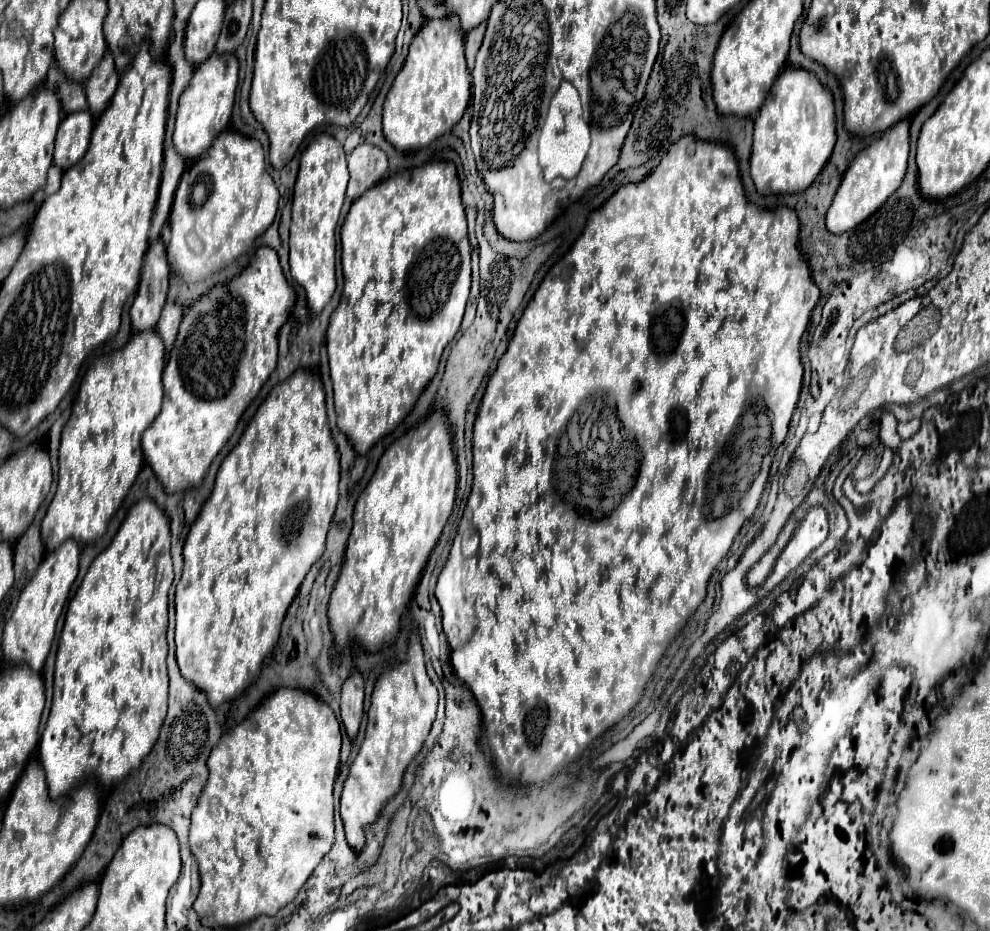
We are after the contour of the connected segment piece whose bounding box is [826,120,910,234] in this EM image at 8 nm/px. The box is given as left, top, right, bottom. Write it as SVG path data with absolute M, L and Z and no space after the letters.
M900 120L896 126L890 126L880 134L878 140L874 140L866 150L858 152L858 156L852 160L850 168L846 170L842 184L834 196L834 202L826 214L826 226L830 232L840 234L862 220L866 220L870 214L874 214L890 194L896 192L896 188L902 184L906 174L906 160L908 160L908 120Z

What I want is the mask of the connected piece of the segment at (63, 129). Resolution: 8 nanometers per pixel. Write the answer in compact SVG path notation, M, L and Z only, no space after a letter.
M74 112L62 120L54 144L54 164L58 168L68 170L76 162L80 162L90 146L92 128L94 118L90 112Z

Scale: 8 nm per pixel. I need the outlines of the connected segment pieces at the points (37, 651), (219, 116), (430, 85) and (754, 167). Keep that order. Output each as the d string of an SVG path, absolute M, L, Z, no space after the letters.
M68 540L56 550L52 550L36 568L34 576L22 590L18 604L10 616L10 622L4 626L2 634L2 650L4 650L4 660L6 664L16 664L16 662L28 662L32 670L40 672L46 656L50 652L54 634L56 634L56 624L62 614L62 608L70 596L72 584L78 576L78 558L80 558L80 544L76 540Z
M212 54L212 58L204 60L196 68L192 82L180 96L174 130L174 146L176 150L180 150L180 154L184 154L186 160L194 160L204 150L208 150L214 138L228 126L236 98L236 86L238 86L238 58L234 54Z
M456 14L426 20L410 42L410 52L384 102L382 126L396 150L420 150L452 130L470 102L470 72L464 58L464 32Z
M786 66L754 122L750 176L758 194L804 192L828 162L834 144L836 120L832 92L810 70Z

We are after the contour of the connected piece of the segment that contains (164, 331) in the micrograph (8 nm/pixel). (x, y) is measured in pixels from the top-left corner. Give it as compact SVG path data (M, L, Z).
M168 302L162 310L162 316L158 320L158 326L156 326L156 332L162 336L164 344L166 344L166 352L172 350L172 344L174 344L174 338L178 334L178 326L180 326L180 320L182 320L182 314L184 314L184 304L180 302Z

